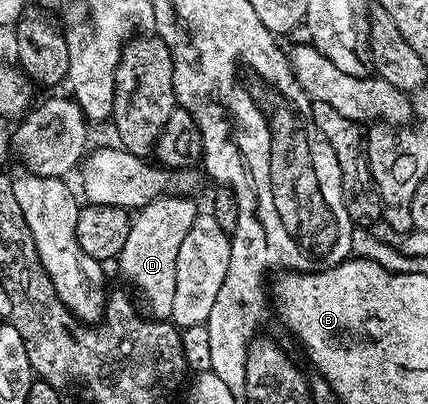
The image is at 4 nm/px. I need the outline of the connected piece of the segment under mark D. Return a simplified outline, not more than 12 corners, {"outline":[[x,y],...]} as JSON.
{"outline":[[153,198],[131,217],[116,265],[166,320],[195,199]]}

